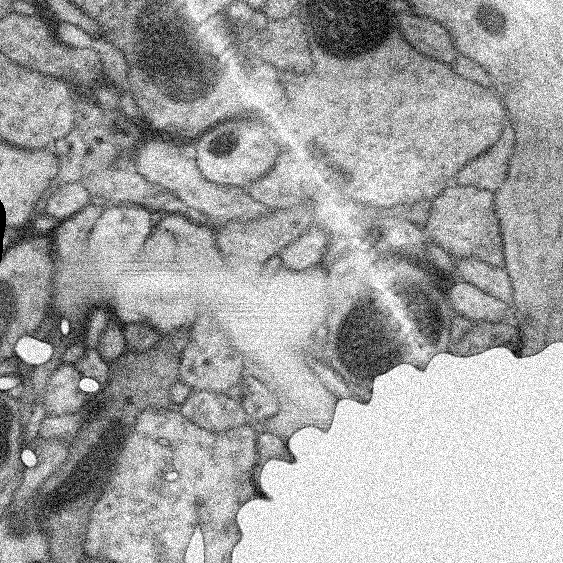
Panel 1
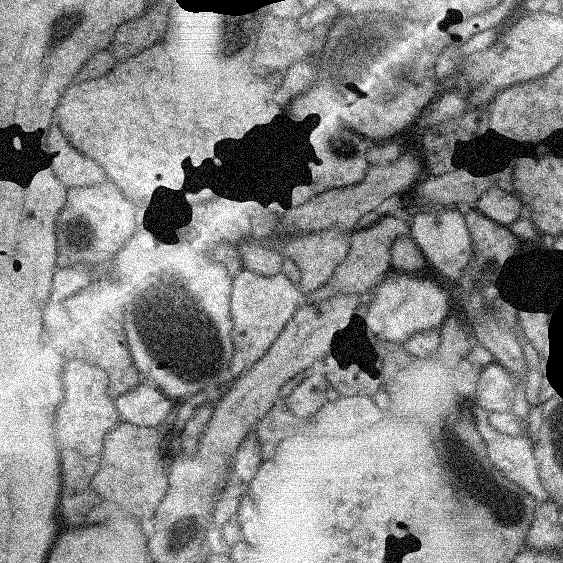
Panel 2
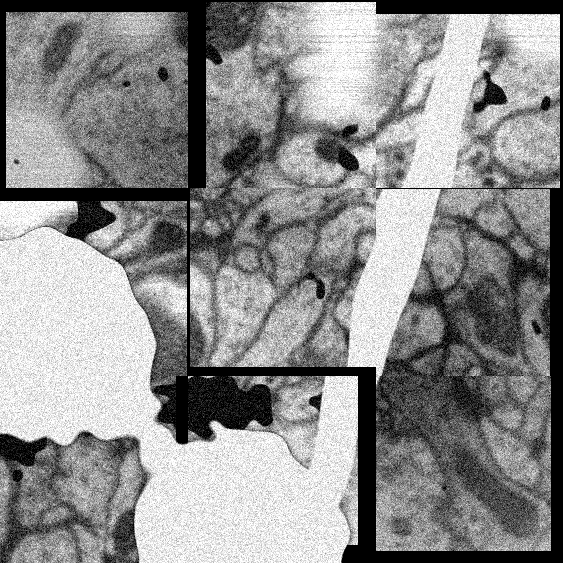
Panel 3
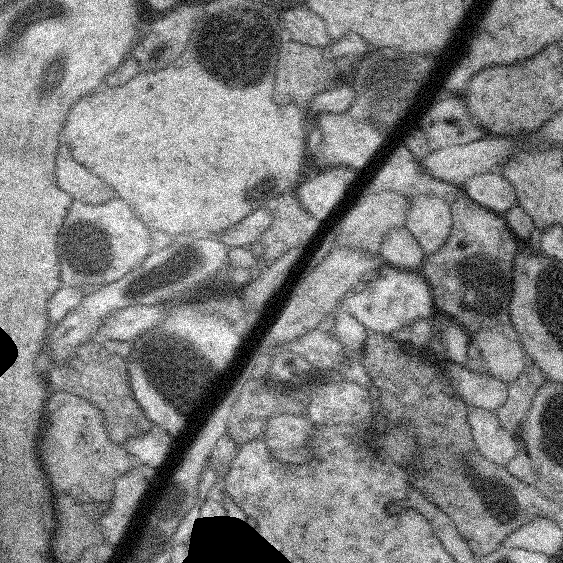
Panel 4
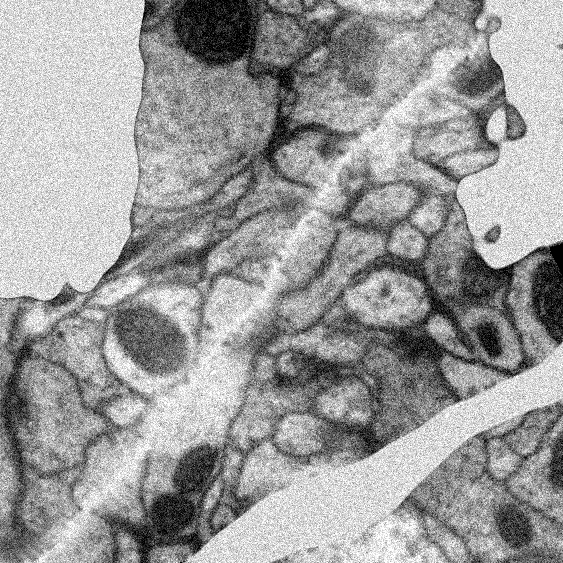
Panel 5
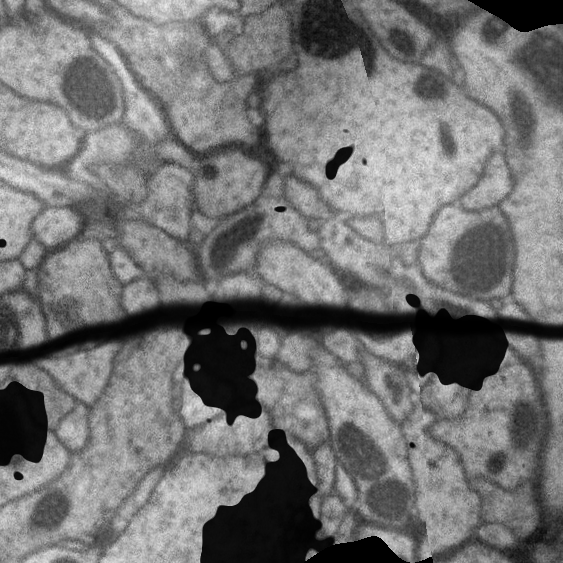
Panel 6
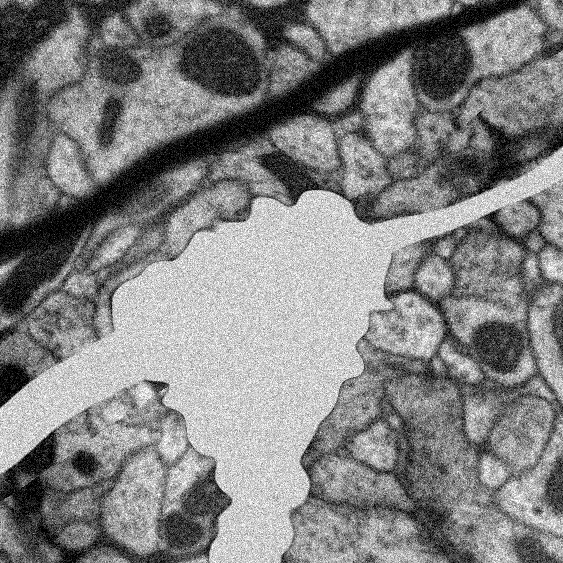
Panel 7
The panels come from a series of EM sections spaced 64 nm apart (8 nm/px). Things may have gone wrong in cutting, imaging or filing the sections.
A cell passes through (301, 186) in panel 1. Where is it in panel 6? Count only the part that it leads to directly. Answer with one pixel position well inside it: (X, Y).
(234, 245)

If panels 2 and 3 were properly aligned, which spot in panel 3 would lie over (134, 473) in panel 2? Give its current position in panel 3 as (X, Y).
(89, 471)

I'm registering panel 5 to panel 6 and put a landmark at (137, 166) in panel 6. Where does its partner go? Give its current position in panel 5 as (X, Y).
(419, 133)

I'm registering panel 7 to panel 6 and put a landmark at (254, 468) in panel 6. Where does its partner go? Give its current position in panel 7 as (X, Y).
(325, 515)

